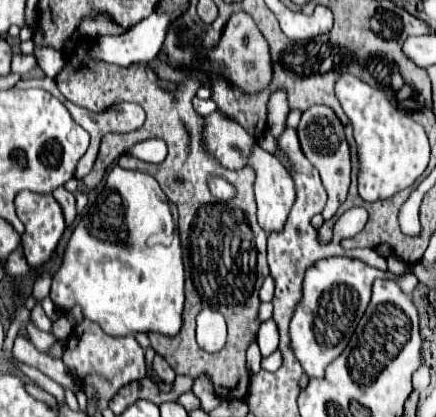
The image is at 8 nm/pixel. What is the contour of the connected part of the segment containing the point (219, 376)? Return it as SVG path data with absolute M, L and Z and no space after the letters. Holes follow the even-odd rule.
M80 40L76 44L76 50L72 52L72 56L66 60L62 72L56 76L56 86L58 90L76 106L84 106L90 112L104 112L108 110L112 104L118 102L136 102L144 108L146 112L146 122L134 130L134 132L126 132L126 134L106 134L102 138L100 144L100 154L94 162L94 168L88 176L82 178L82 182L88 188L94 188L106 168L112 164L112 160L116 160L124 150L128 150L130 146L148 140L149 138L159 138L166 142L168 147L168 155L166 160L161 164L151 164L148 169L148 174L156 178L156 182L160 184L160 188L166 194L169 202L176 204L178 208L178 230L180 230L180 242L182 242L182 256L184 256L184 270L186 270L186 306L184 306L184 326L178 334L178 338L162 338L162 334L150 334L150 342L152 348L166 358L166 362L172 366L172 370L176 370L176 374L188 374L188 376L202 376L206 374L212 380L214 392L218 398L222 400L244 400L248 394L248 382L250 382L250 372L246 368L246 348L250 344L250 340L256 338L258 332L258 290L264 282L264 278L268 276L268 262L266 262L266 234L260 234L260 226L256 220L256 206L254 206L254 172L250 168L244 170L226 170L222 166L218 166L210 154L206 154L202 150L202 118L194 112L192 106L192 98L196 94L196 90L200 88L200 80L192 80L186 78L182 84L178 84L178 88L174 92L166 92L158 86L160 78L156 76L154 68L146 62L138 62L138 64L130 64L128 68L124 66L116 66L116 64L108 64L102 60L94 60L90 56L92 44L88 40ZM212 176L220 176L226 178L234 188L236 188L236 196L228 202L220 202L210 194L208 188L208 178ZM204 308L218 308L224 316L226 316L226 324L228 324L228 342L226 346L216 352L216 354L208 354L204 352L198 344L196 344L196 314Z

